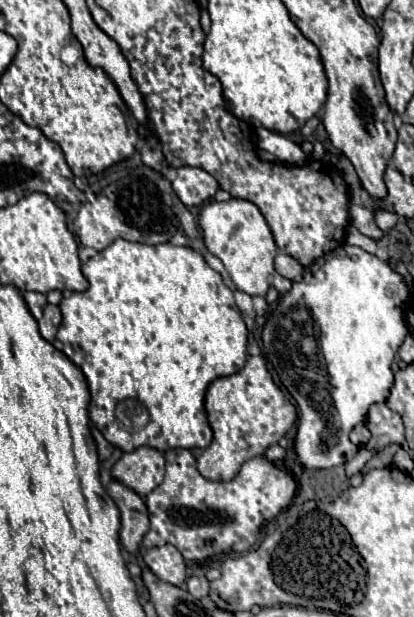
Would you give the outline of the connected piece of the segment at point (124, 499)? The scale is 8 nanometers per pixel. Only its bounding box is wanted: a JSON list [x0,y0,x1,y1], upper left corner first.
[108,481,150,553]

